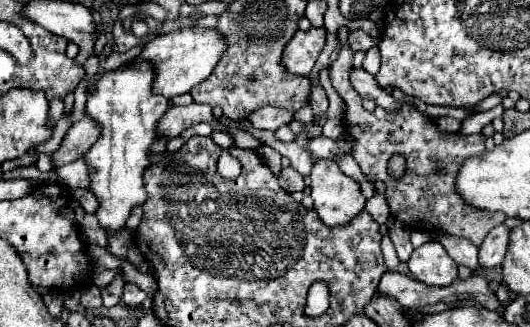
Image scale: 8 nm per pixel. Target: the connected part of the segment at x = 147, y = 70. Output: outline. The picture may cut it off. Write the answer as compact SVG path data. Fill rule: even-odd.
M137 63L133 67L117 67L115 71L103 73L87 95L87 115L103 127L99 141L85 153L89 167L95 169L91 175L91 189L99 199L95 215L103 229L123 229L131 207L141 205L147 199L143 173L151 165L149 147L161 137L155 131L155 125L169 107L165 97L153 95L151 85L153 69L149 63Z

